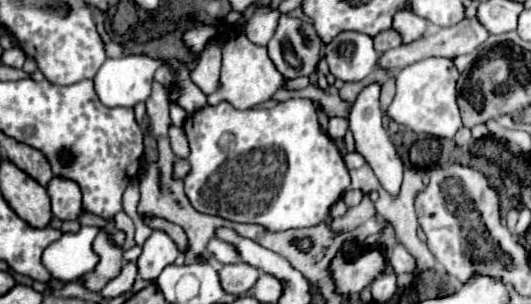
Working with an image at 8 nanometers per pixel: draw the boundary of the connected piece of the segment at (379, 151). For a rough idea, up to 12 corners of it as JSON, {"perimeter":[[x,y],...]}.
{"perimeter":[[380,85],[350,113],[358,153],[396,197],[402,161],[384,129]]}

